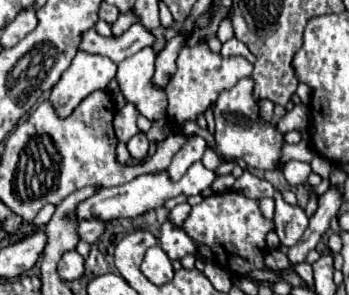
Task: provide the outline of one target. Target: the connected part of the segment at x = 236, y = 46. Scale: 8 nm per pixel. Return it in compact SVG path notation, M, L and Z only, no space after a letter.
M228 39L224 45L222 45L222 51L220 51L220 55L222 57L230 57L230 55L240 55L240 57L246 57L250 63L254 63L256 59L254 59L254 55L248 51L248 47L242 43L242 41L238 41L238 39Z

